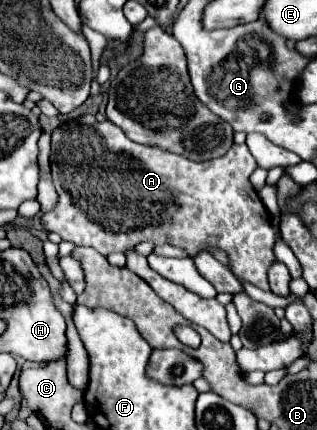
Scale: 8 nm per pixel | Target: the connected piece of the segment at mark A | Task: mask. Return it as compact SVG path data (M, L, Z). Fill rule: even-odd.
M85 115L77 121L57 127L51 143L51 173L59 193L59 203L53 211L41 215L41 223L47 231L59 233L63 241L71 241L81 247L93 247L105 257L115 251L123 253L125 249L143 241L185 247L189 257L197 255L205 245L215 245L227 251L231 257L231 271L237 279L249 281L265 291L269 289L267 269L277 261L273 247L279 239L279 233L271 221L271 213L265 209L259 193L249 181L249 175L257 169L257 163L247 145L233 145L222 157L197 163L159 147L133 143L117 125L111 121L99 123L93 115ZM151 205L159 205L159 219L151 219Z

